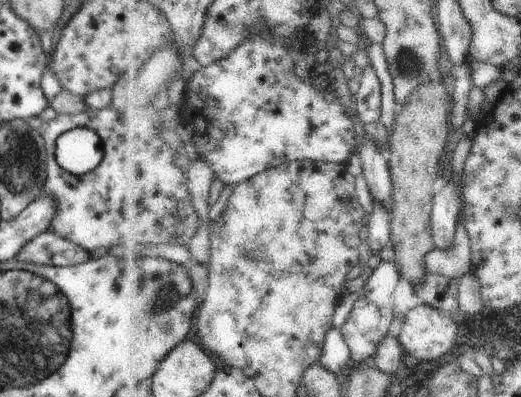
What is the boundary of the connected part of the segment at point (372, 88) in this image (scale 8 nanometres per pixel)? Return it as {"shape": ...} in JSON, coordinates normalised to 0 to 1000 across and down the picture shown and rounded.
{"shape":[[[706,166],[687,232],[687,287],[699,310],[724,310],[735,287],[735,212],[724,191],[724,171]]]}

